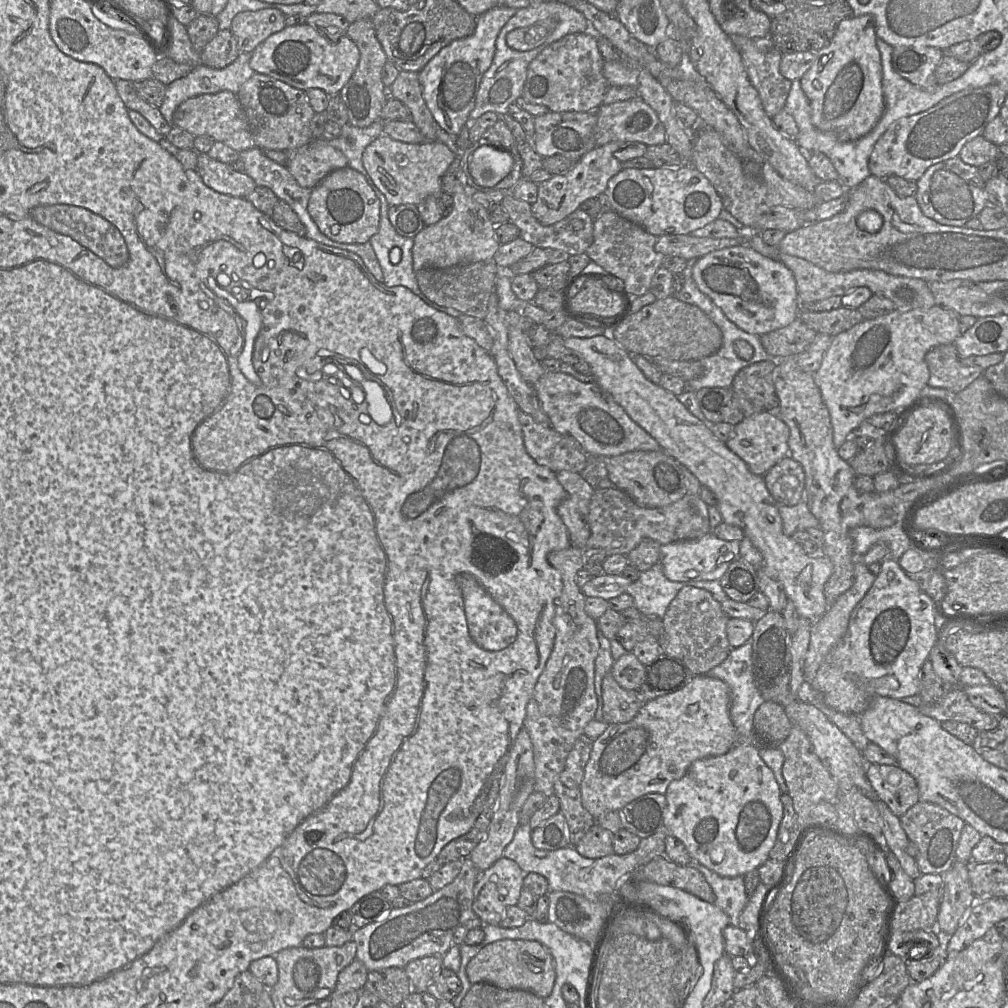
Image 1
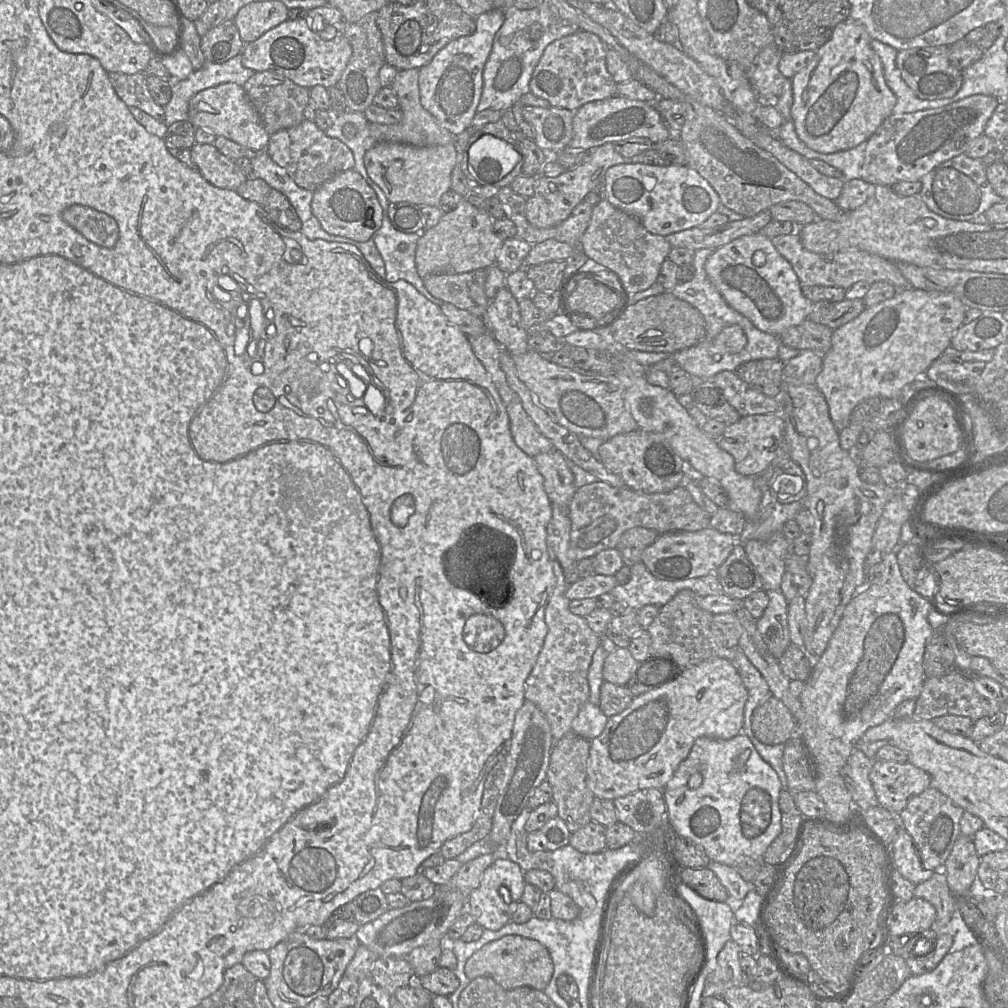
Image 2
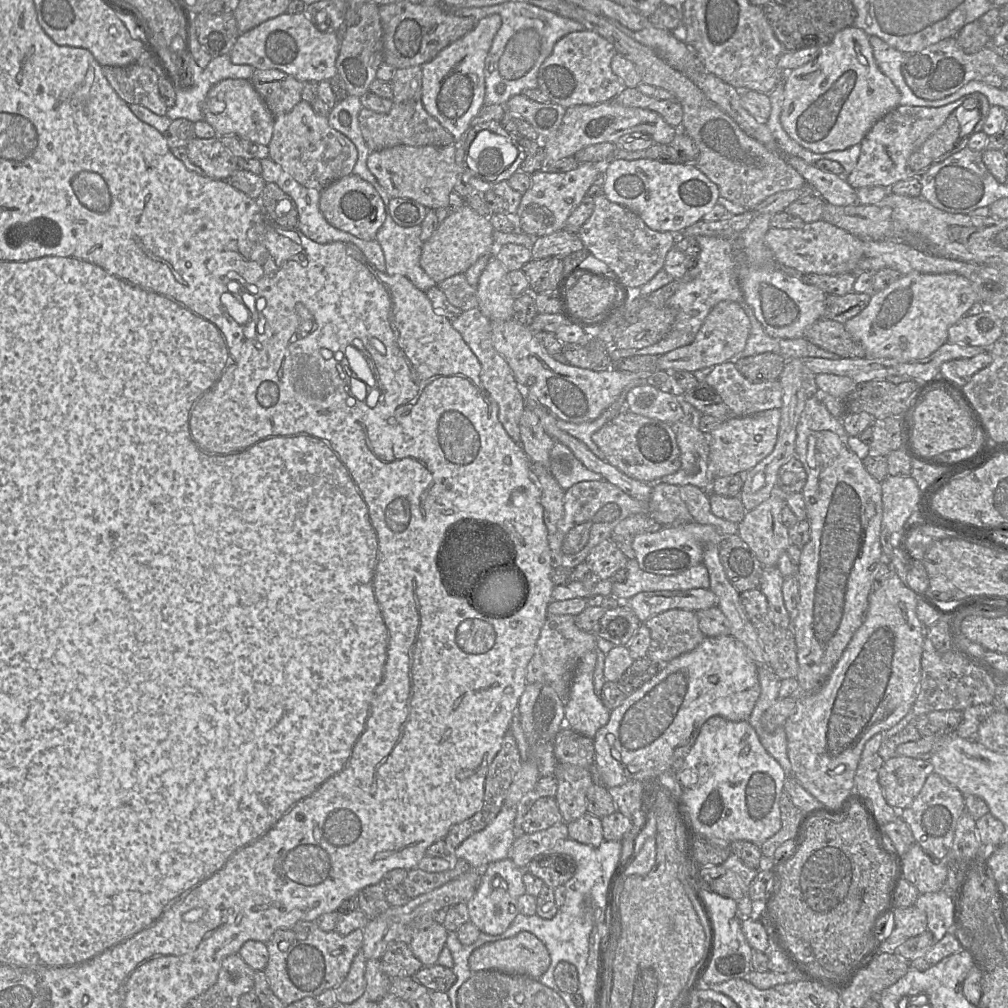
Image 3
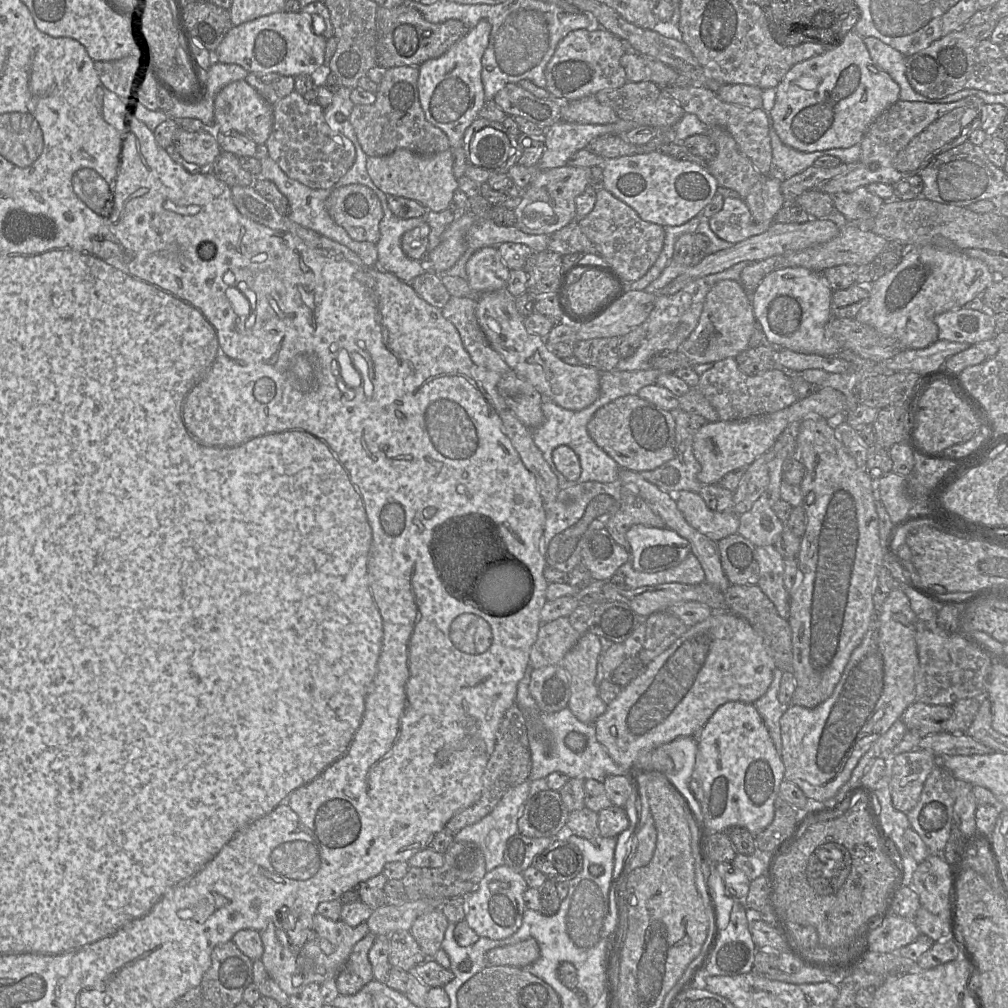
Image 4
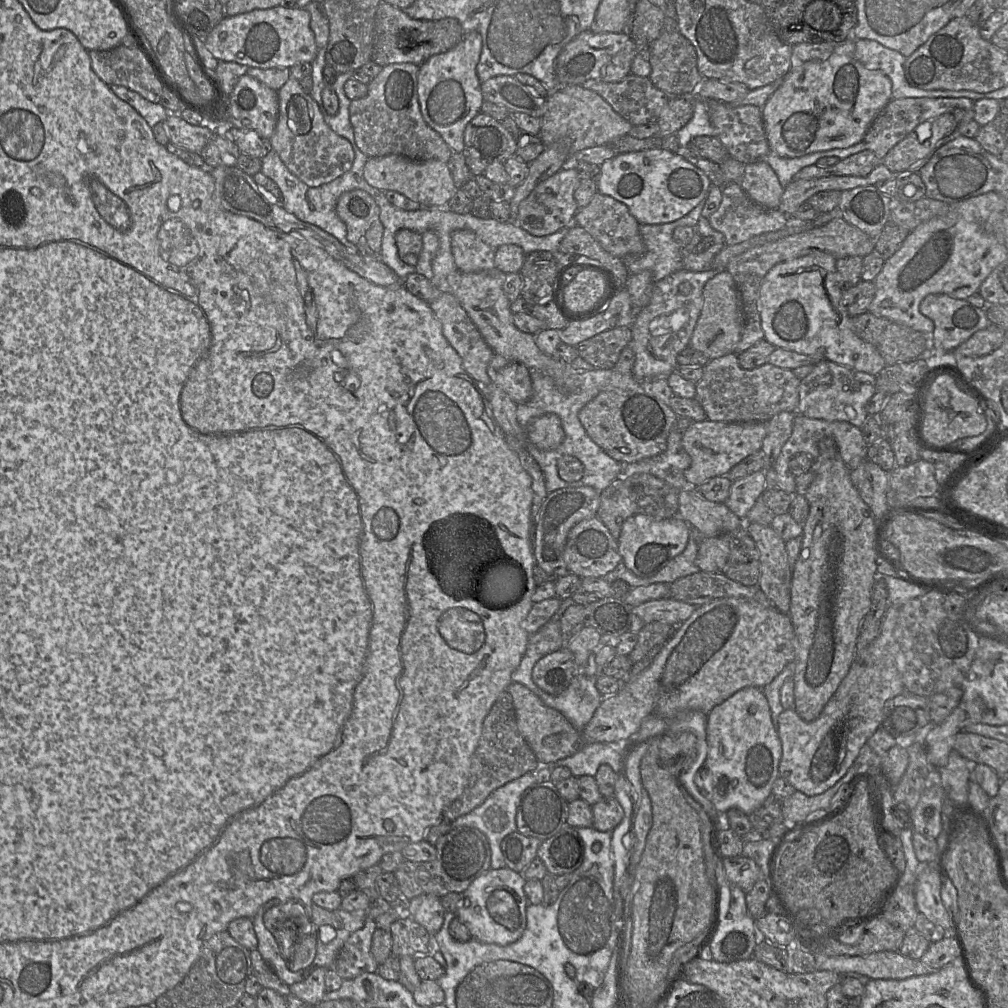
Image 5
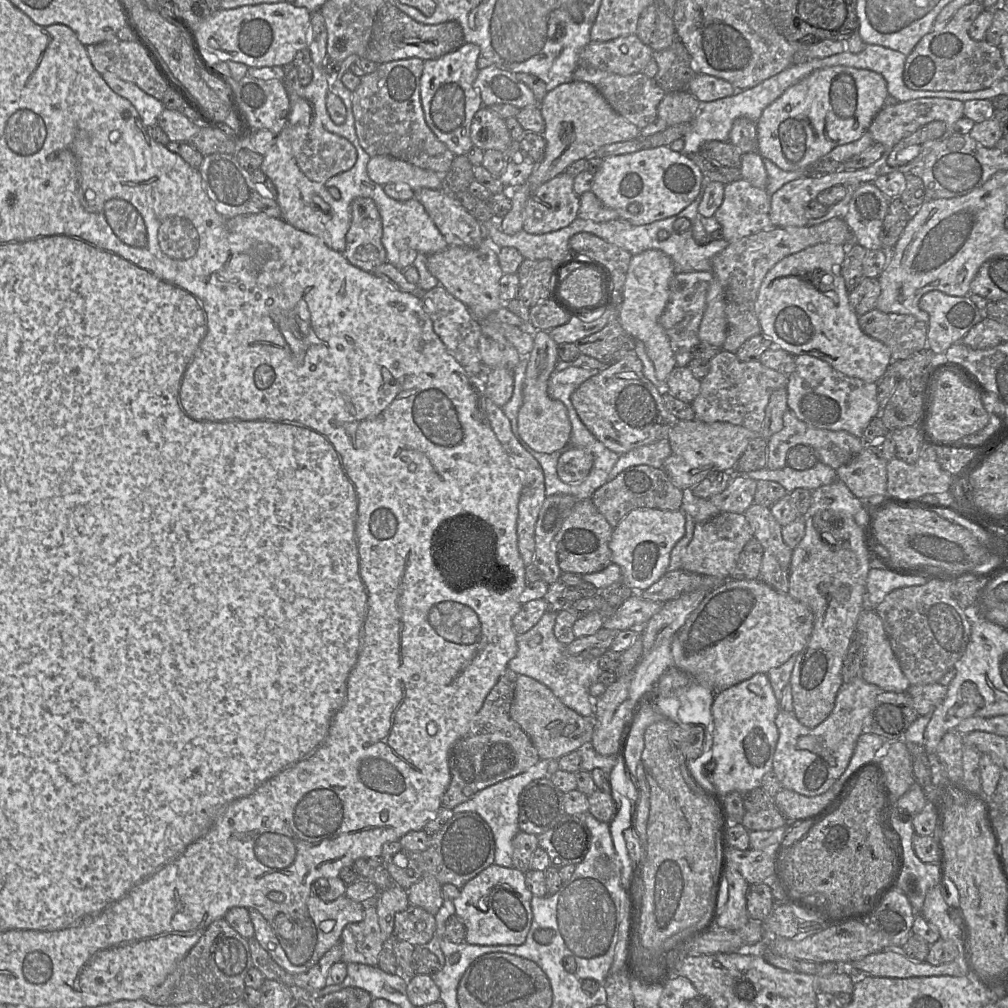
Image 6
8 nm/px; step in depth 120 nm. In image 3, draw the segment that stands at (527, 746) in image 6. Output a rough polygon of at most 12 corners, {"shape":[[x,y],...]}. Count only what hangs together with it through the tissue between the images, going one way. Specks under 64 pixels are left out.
{"shape":[[509,728],[485,780],[484,802],[443,839],[454,851],[493,822],[522,759]]}

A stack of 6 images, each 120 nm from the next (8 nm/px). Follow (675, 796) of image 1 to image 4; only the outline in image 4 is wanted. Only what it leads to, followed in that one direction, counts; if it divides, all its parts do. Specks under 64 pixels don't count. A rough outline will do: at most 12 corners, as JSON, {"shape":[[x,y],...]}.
{"shape":[[754,703],[697,735],[689,790],[708,833],[759,834],[784,764]]}

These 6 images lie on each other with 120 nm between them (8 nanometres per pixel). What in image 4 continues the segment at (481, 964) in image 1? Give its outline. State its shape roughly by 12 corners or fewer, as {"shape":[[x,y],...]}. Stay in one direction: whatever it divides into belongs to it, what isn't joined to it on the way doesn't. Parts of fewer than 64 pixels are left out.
{"shape":[[531,937],[487,952],[490,966],[525,967],[539,956]]}

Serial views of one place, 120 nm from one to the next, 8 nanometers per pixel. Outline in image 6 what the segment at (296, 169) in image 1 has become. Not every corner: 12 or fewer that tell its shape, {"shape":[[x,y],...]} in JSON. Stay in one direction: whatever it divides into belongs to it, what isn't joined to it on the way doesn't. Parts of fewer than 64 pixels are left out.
{"shape":[[292,63],[289,98],[293,156],[309,180],[325,183],[355,165],[348,140],[325,130],[298,96]]}

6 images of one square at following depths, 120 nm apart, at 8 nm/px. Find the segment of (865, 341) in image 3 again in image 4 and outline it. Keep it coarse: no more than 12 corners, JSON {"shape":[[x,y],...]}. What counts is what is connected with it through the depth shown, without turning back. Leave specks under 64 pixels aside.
{"shape":[[932,245],[907,248],[854,317],[904,349],[996,275]]}

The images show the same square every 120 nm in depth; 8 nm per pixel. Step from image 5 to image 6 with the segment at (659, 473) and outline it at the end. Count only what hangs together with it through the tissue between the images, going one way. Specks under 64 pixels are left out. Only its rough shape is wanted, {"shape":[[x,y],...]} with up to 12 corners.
{"shape":[[668,438],[621,454],[609,481],[629,467],[662,468],[671,454]]}

